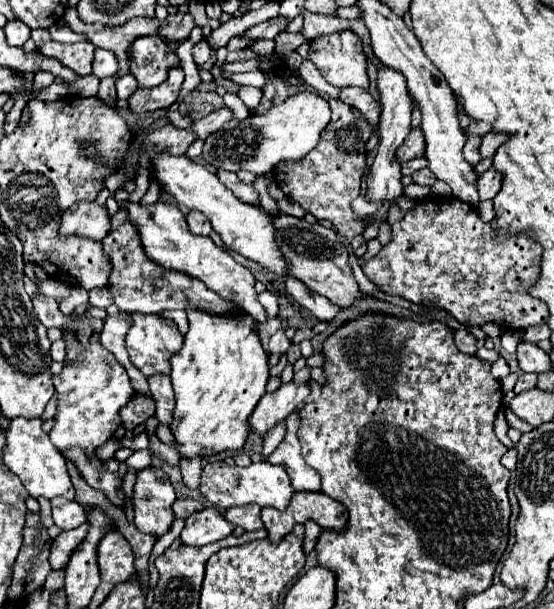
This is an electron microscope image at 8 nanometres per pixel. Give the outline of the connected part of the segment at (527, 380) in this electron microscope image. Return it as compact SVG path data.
M521 374L517 378L517 384L515 384L513 391L515 394L521 394L521 392L525 392L529 388L535 388L535 386L537 386L537 374Z

